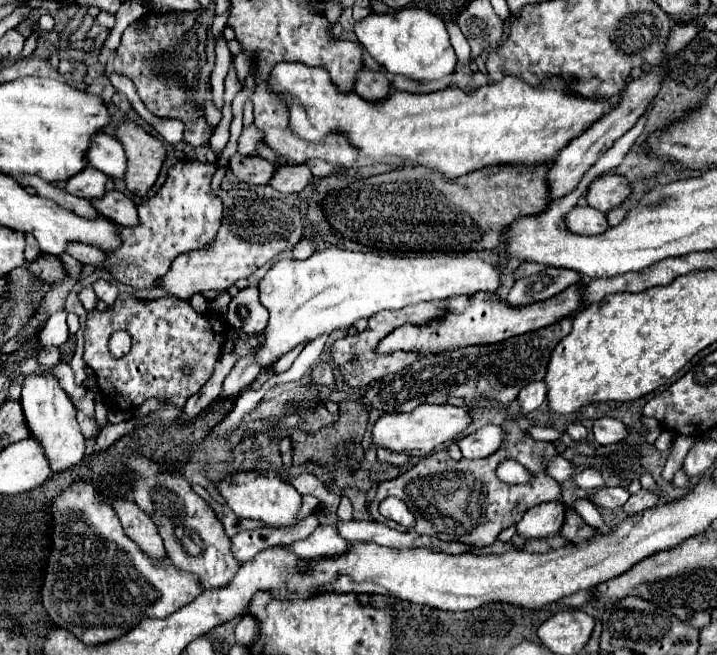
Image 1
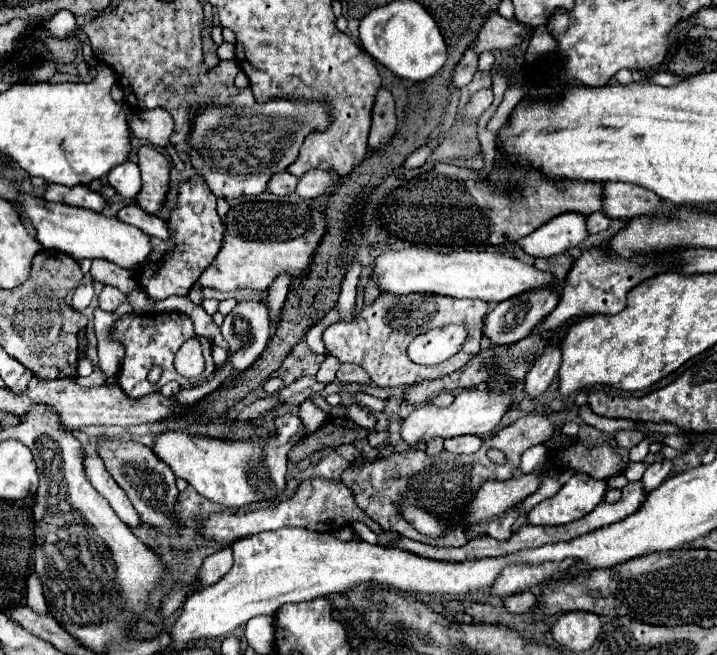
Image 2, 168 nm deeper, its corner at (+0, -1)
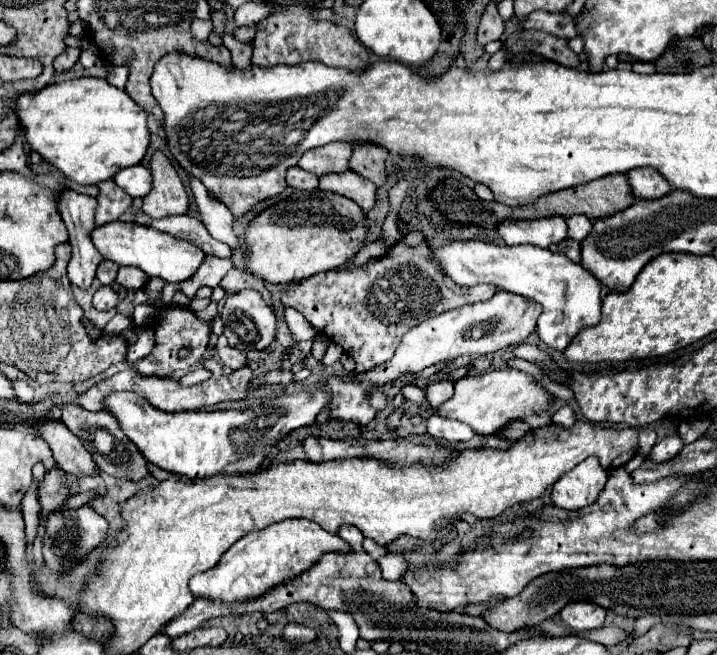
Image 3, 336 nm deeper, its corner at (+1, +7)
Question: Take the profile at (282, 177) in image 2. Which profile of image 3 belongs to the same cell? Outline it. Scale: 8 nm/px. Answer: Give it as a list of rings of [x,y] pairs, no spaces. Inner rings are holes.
[[[295,166],[295,168],[289,168],[287,182],[289,182],[289,186],[293,186],[297,190],[315,190],[319,184],[319,176]]]

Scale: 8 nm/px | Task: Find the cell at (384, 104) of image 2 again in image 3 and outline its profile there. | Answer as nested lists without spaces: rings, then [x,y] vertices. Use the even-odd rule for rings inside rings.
[[[359,144],[353,148],[353,156],[349,160],[349,170],[361,174],[363,178],[371,180],[375,186],[381,188],[387,184],[387,170],[385,170],[387,156],[389,154],[383,146]]]

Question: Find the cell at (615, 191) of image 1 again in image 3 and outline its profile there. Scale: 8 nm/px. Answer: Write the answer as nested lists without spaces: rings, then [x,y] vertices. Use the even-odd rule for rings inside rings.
[[[633,168],[627,176],[637,198],[661,198],[673,190],[673,186],[655,168]]]

